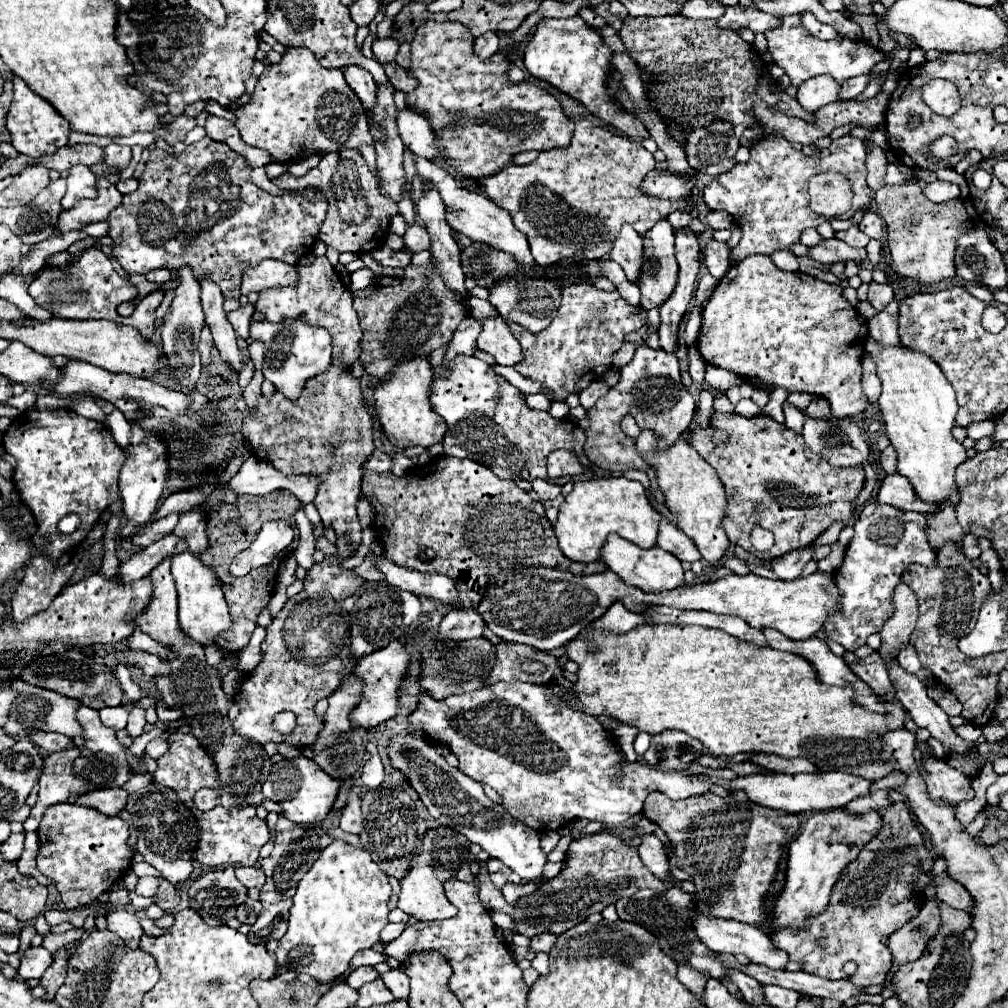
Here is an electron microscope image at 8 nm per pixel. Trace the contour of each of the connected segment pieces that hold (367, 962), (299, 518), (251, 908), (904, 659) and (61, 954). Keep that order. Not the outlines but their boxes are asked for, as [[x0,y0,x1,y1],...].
[[350,950,388,968],[294,508,316,570],[236,898,262,924],[898,644,922,674],[40,946,70,1000]]

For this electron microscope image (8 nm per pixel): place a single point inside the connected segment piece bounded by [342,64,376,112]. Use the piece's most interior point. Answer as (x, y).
(360, 81)

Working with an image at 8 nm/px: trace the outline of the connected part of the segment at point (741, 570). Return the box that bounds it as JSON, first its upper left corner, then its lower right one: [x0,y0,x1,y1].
[723,558,751,575]

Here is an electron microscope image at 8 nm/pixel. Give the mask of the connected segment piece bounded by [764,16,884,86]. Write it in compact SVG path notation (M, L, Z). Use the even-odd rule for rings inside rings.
M784 16L782 24L774 30L764 32L768 40L768 50L772 52L774 64L786 70L786 74L792 80L792 86L800 86L804 80L818 76L818 74L828 74L832 76L838 84L846 82L852 76L868 74L874 64L884 60L884 54L878 52L874 46L868 46L866 42L852 42L842 36L836 40L824 42L806 32L806 28L800 24L800 16Z

